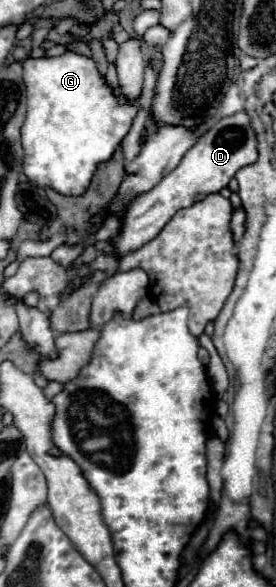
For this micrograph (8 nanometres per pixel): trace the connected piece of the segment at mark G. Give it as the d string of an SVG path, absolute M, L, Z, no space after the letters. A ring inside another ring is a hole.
M74 52L38 60L26 58L22 64L24 64L24 82L28 98L28 112L22 126L24 174L34 186L52 188L66 196L80 196L86 192L96 166L100 162L106 162L120 146L122 138L128 134L132 120L140 110L140 100L128 104L124 98L116 98L112 94L112 88L98 74L94 60Z

